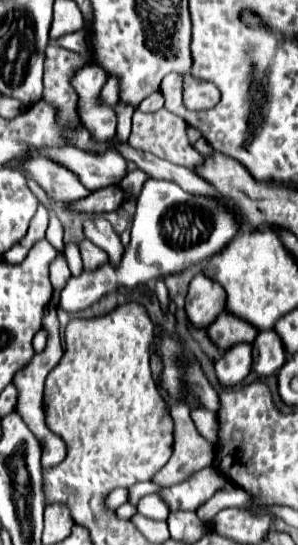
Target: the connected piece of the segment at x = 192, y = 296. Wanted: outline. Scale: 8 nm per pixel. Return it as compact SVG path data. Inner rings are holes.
M197 273L189 283L185 311L195 327L209 327L221 311L225 311L225 289L203 273Z

